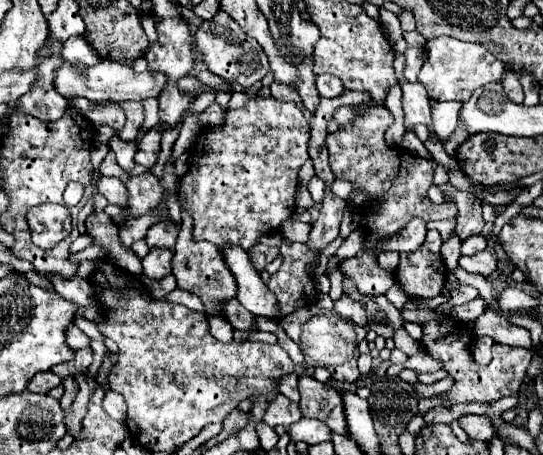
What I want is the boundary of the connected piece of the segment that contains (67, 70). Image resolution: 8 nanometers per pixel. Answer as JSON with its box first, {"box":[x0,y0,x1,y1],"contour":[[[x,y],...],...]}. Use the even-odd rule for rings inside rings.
{"box":[55,60,165,102],"contour":[[[103,60],[95,66],[85,68],[83,72],[77,70],[73,64],[63,62],[63,66],[55,72],[55,90],[65,96],[65,98],[77,98],[83,96],[91,102],[123,102],[123,100],[145,100],[149,96],[157,96],[163,90],[165,84],[165,76],[163,74],[151,74],[151,72],[143,72],[143,74],[135,74],[131,70],[131,66],[119,64],[119,62],[111,62],[111,60]]]}

